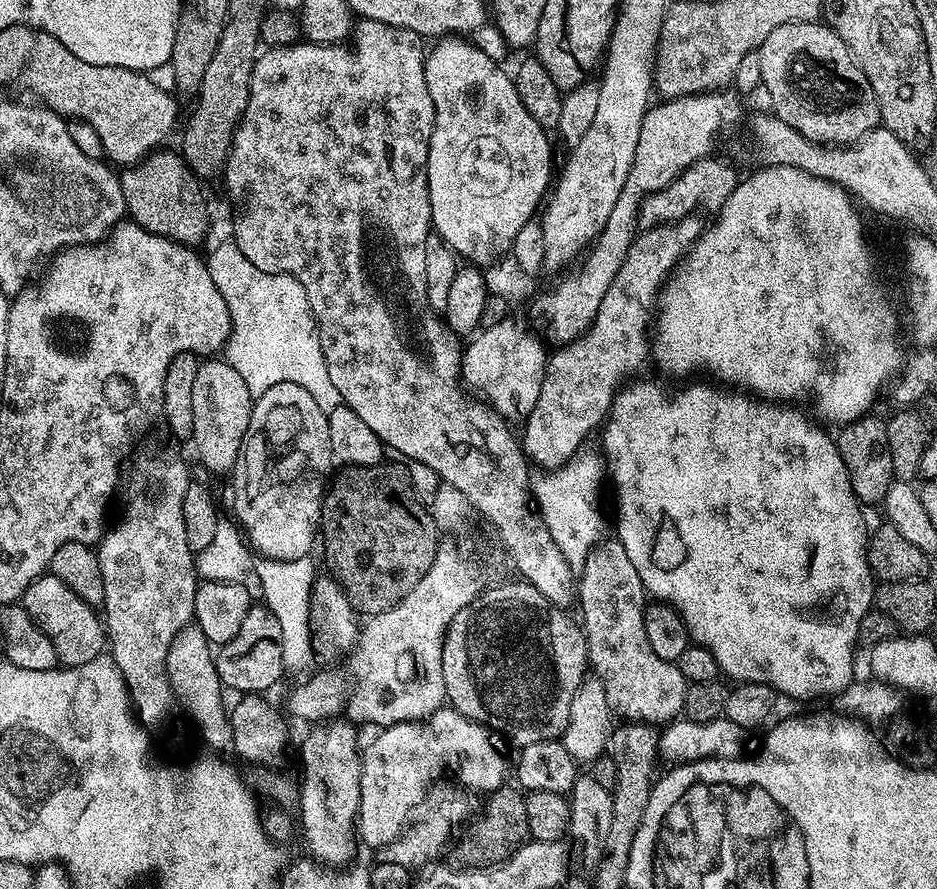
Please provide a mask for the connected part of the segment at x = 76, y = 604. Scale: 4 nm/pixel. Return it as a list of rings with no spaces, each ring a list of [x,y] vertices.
[[[39,576],[24,592],[22,607],[29,618],[49,636],[61,665],[85,664],[101,655],[106,644],[106,628],[97,609],[78,598],[78,594],[74,594],[74,590],[70,590],[70,586],[63,584],[56,576]]]

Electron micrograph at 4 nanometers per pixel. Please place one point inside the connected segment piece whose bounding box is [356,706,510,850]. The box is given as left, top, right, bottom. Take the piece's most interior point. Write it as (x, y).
(397, 768)

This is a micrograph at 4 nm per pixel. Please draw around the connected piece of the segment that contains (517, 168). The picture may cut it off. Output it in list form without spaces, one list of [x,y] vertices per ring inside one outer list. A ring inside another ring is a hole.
[[[449,34],[433,44],[436,45],[427,49],[424,58],[426,90],[434,106],[434,122],[428,139],[432,228],[457,257],[465,256],[468,259],[465,261],[476,266],[492,266],[511,249],[515,235],[533,219],[536,203],[540,199],[541,203],[549,191],[554,176],[552,152],[548,149],[549,133],[534,122],[522,106],[513,77],[508,77],[495,61],[485,59],[467,39]]]

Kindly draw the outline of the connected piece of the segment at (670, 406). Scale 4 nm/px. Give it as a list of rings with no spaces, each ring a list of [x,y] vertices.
[[[625,383],[616,392],[602,424],[602,456],[610,484],[612,480],[612,488],[616,491],[614,536],[626,550],[630,562],[634,562],[634,570],[638,570],[638,578],[642,578],[645,593],[653,601],[676,609],[688,627],[689,637],[709,651],[716,659],[719,671],[724,676],[733,676],[733,681],[768,684],[777,693],[784,695],[785,692],[788,696],[843,692],[854,680],[852,651],[856,648],[856,634],[861,633],[862,623],[874,604],[874,573],[868,566],[870,528],[864,525],[861,505],[853,497],[852,483],[848,481],[848,471],[835,439],[831,435],[828,437],[819,428],[819,423],[812,424],[811,415],[808,417],[800,408],[791,408],[788,402],[753,398],[747,391],[729,390],[715,383],[692,384],[673,396],[667,396],[656,384],[630,383]]]

